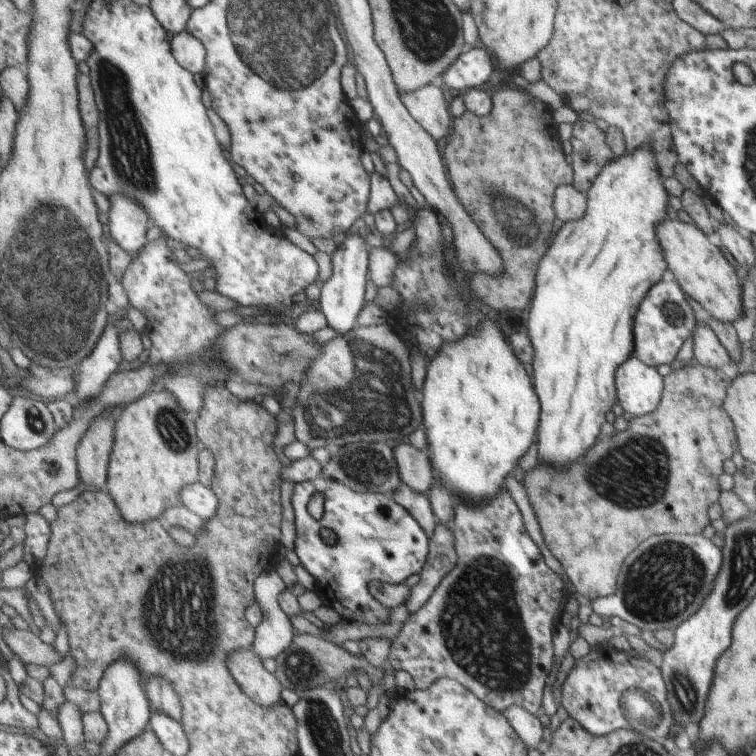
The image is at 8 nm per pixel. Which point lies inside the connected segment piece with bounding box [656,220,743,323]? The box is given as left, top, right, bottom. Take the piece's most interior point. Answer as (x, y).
(701, 270)

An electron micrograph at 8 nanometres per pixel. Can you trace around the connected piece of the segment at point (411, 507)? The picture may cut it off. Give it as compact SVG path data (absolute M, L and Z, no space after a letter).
M401 483L390 496L399 506L402 506L408 511L422 527L428 538L431 538L434 526L437 523L433 511L430 507L430 502L426 495L416 493L411 490L406 484Z

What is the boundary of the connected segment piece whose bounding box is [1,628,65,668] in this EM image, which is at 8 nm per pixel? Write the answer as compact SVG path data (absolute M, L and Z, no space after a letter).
M13 628L12 632L1 630L1 634L10 652L15 652L24 663L55 666L63 662L65 656L52 644L47 644L39 638L39 634L32 629L31 632L19 632Z

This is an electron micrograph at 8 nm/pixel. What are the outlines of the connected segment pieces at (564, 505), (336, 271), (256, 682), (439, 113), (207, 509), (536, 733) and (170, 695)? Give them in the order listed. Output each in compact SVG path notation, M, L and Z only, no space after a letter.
M685 363L683 367L671 371L663 378L664 393L661 398L661 404L653 412L633 417L627 421L625 430L607 435L607 438L599 438L599 442L595 442L593 450L587 450L581 458L577 458L579 464L575 462L575 464L569 464L569 466L559 468L559 470L551 468L551 466L545 466L545 464L537 464L529 472L525 472L525 478L523 478L523 486L525 486L528 502L536 516L547 550L559 562L561 572L573 585L576 592L588 598L589 601L596 598L603 599L614 593L621 570L623 565L625 565L625 558L641 544L641 540L646 540L646 538L655 535L665 535L665 532L679 532L680 535L683 535L683 532L687 532L687 535L699 535L701 528L707 524L707 508L709 508L709 504L717 502L717 496L720 495L719 488L717 488L717 474L721 474L723 462L731 460L733 453L738 450L734 424L731 422L730 415L726 413L724 406L727 389L729 389L732 380L721 369L699 364L690 366Z
M359 233L347 234L341 245L330 254L332 264L331 276L320 287L318 300L319 310L323 313L326 326L333 328L339 334L345 334L356 326L356 318L363 298L365 298L365 276L367 276L367 244Z
M251 646L229 653L226 667L243 694L255 704L270 707L279 702L279 681L263 667L263 660Z
M425 85L409 92L403 91L400 95L411 116L426 129L427 134L435 142L447 134L447 130L449 130L449 116L451 114L447 112L447 104L439 85Z
M193 483L186 485L181 494L183 506L204 521L210 519L219 508L218 498L210 486Z
M515 705L506 709L503 715L514 727L515 734L522 739L523 746L526 746L528 751L543 748L540 741L543 740L545 728L541 726L536 715Z
M155 675L147 682L148 695L152 702L152 710L157 709L170 716L170 719L180 722L182 706L174 686L163 677Z

